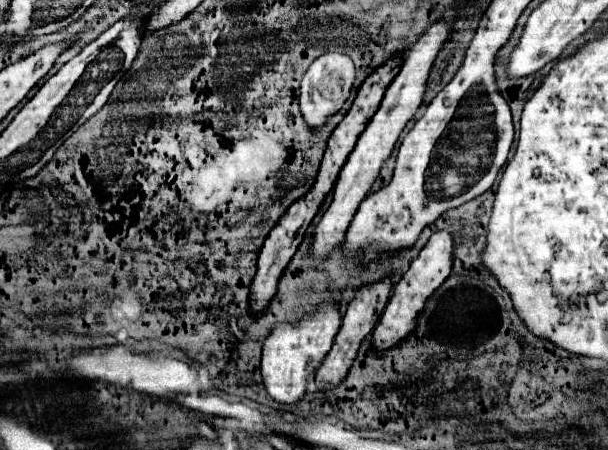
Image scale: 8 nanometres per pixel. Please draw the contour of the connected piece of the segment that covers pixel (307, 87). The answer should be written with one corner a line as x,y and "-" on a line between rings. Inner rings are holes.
323,54
313,60
301,80
301,114
311,128
321,126
331,114
339,112
343,102
349,98
355,78
355,66
345,54

